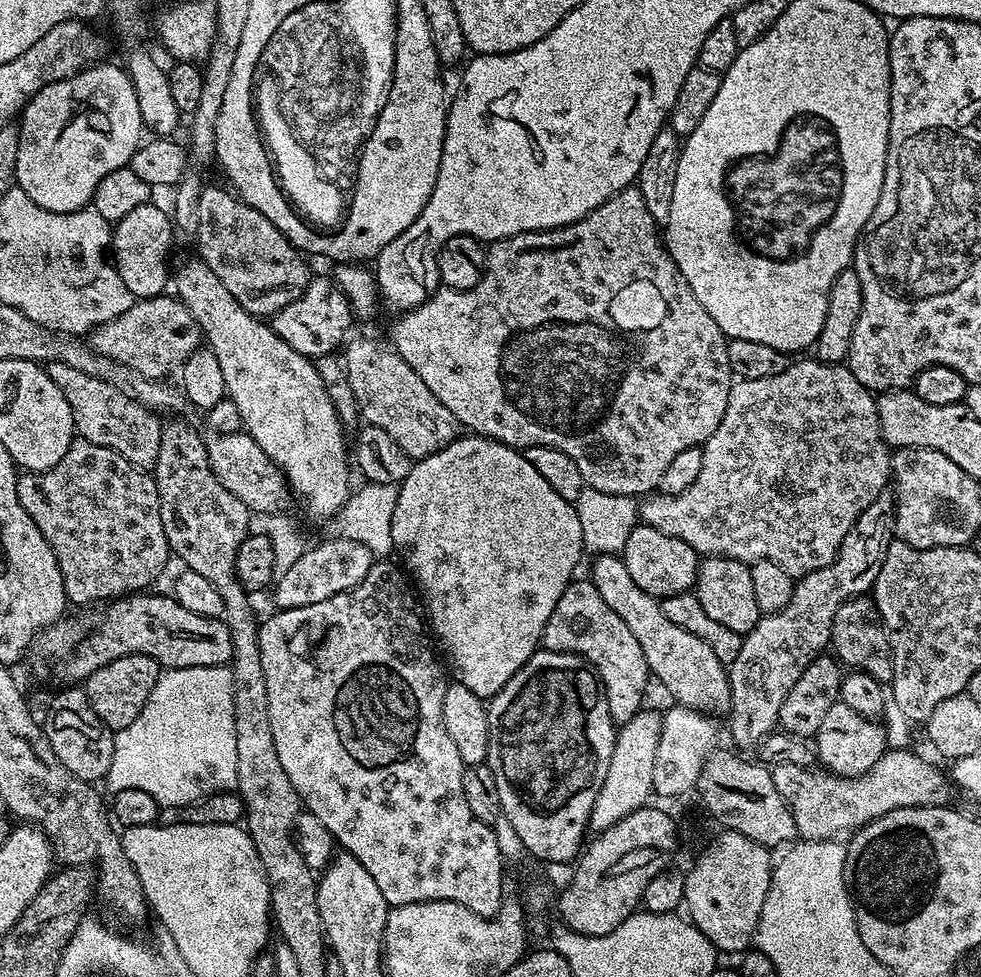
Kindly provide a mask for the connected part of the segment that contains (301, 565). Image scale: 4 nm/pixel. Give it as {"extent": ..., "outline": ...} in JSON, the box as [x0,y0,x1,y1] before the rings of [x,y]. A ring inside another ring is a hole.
{"extent":[274,538,374,609],"outline":[[[335,538],[336,540],[324,540],[321,544],[305,547],[304,553],[286,570],[286,574],[280,576],[274,584],[276,588],[277,609],[297,608],[298,606],[310,606],[314,602],[326,602],[326,598],[334,598],[334,594],[348,592],[370,570],[374,563],[374,557],[362,542]]]}

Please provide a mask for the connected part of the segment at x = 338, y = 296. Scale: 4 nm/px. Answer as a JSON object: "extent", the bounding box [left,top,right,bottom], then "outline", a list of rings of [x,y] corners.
{"extent":[270,274,354,358],"outline":[[[320,274],[309,279],[303,294],[278,310],[271,317],[270,323],[276,336],[282,338],[286,346],[298,350],[298,354],[303,356],[319,358],[333,355],[345,343],[349,335],[347,332],[352,328],[352,320],[354,321],[352,304],[346,294],[342,294],[342,290],[338,290],[338,286],[327,275]]]}

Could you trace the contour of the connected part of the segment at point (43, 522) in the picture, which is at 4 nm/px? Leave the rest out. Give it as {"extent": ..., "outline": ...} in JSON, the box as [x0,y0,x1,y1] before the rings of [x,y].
{"extent":[16,439,170,605],"outline":[[[73,439],[53,468],[44,472],[24,472],[16,481],[18,502],[42,530],[42,538],[54,550],[62,574],[64,594],[69,605],[88,604],[91,600],[111,601],[125,594],[136,594],[144,588],[170,560],[166,530],[162,530],[160,499],[155,479],[122,454],[89,440]]]}

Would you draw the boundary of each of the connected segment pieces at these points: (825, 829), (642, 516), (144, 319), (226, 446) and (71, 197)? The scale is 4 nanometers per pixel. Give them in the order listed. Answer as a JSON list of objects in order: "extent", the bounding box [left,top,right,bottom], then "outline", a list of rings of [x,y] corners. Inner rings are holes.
[{"extent":[771,750,954,840],"outline":[[[888,750],[868,772],[858,777],[835,776],[827,770],[816,771],[789,764],[771,769],[774,786],[778,786],[778,794],[782,794],[788,809],[794,814],[796,831],[804,840],[830,840],[843,837],[843,832],[851,834],[858,828],[865,828],[870,821],[876,820],[879,816],[887,816],[889,812],[899,808],[944,806],[951,801],[948,799],[951,798],[952,792],[954,793],[949,777],[945,773],[943,776],[930,761],[915,756],[912,750]]]},{"extent":[639,358,892,578],"outline":[[[815,358],[800,360],[797,364],[796,361],[789,363],[788,368],[782,370],[782,374],[774,374],[770,378],[737,379],[726,402],[726,414],[722,414],[722,422],[718,422],[718,430],[714,430],[714,434],[710,434],[710,438],[702,446],[702,470],[698,478],[694,478],[694,482],[677,496],[649,495],[639,505],[639,519],[654,530],[662,530],[662,534],[670,538],[682,538],[682,542],[686,542],[686,546],[690,546],[701,557],[725,556],[745,562],[778,562],[778,566],[782,566],[782,570],[786,570],[786,574],[793,578],[805,576],[814,570],[822,570],[822,566],[826,566],[835,558],[836,551],[842,546],[842,538],[850,534],[850,526],[858,522],[862,510],[866,510],[866,506],[870,506],[870,502],[874,502],[874,498],[878,498],[890,484],[892,458],[890,449],[880,433],[876,401],[877,397],[863,388],[858,378],[854,378],[854,374],[844,364],[823,364]]]},{"extent":[90,294,202,381],"outline":[[[161,294],[149,300],[137,299],[118,318],[100,324],[90,333],[90,347],[121,369],[129,368],[141,380],[163,381],[183,365],[194,349],[201,347],[202,333],[192,312],[178,298]]]},{"extent":[204,430,294,514],"outline":[[[241,430],[236,433],[217,433],[209,431],[204,436],[204,448],[208,452],[208,461],[212,472],[242,502],[252,514],[284,514],[289,511],[288,503],[294,500],[294,493],[288,487],[288,481],[280,467],[264,453],[262,446],[254,442],[248,433]]]},{"extent":[28,63,146,212],"outline":[[[97,63],[91,68],[84,69],[83,72],[76,73],[74,76],[68,76],[64,80],[48,84],[42,90],[38,90],[38,94],[34,94],[31,100],[28,101],[32,106],[32,132],[40,132],[40,160],[48,160],[48,206],[46,210],[51,212],[77,212],[80,208],[89,207],[98,182],[102,182],[102,178],[106,178],[106,174],[110,174],[110,170],[129,167],[132,163],[134,150],[140,147],[142,143],[140,131],[144,132],[146,127],[142,114],[139,112],[138,97],[132,85],[132,80],[123,67],[115,68],[112,64],[104,63]]]}]

